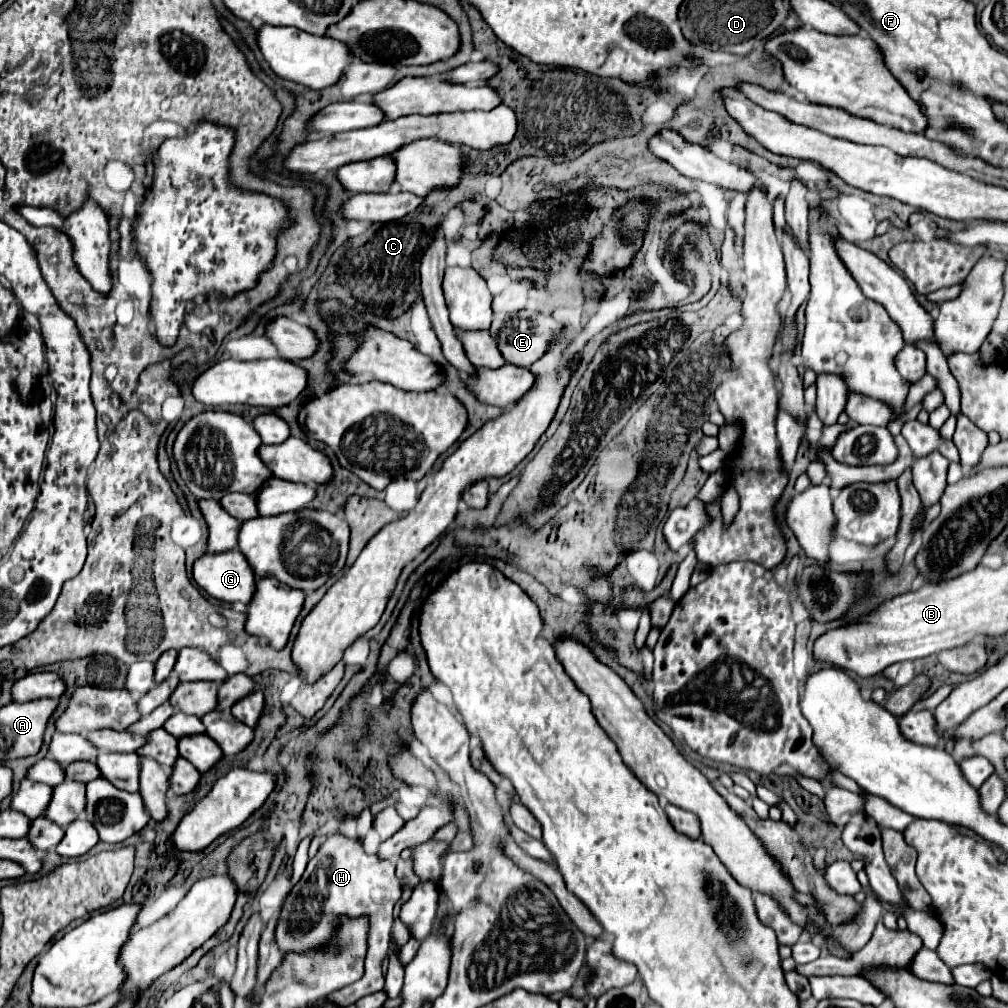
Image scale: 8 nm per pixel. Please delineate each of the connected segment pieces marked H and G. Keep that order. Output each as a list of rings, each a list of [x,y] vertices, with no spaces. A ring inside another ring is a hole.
[[[339,832],[327,836],[321,844],[317,856],[313,856],[307,864],[303,878],[289,892],[281,918],[277,924],[277,944],[281,952],[303,952],[313,946],[325,944],[333,930],[337,928],[337,916],[361,916],[367,914],[371,922],[369,932],[369,950],[365,958],[365,976],[353,986],[341,988],[327,996],[325,1000],[333,1000],[339,1006],[349,1006],[359,998],[379,992],[385,986],[385,976],[381,964],[387,956],[391,924],[393,924],[393,906],[401,898],[401,884],[395,874],[395,866],[389,860],[379,860],[377,856],[369,856],[363,850],[363,842],[359,838],[349,838]]]
[[[237,548],[197,558],[193,564],[193,578],[209,596],[221,602],[241,600],[249,604],[255,590],[255,574]]]

